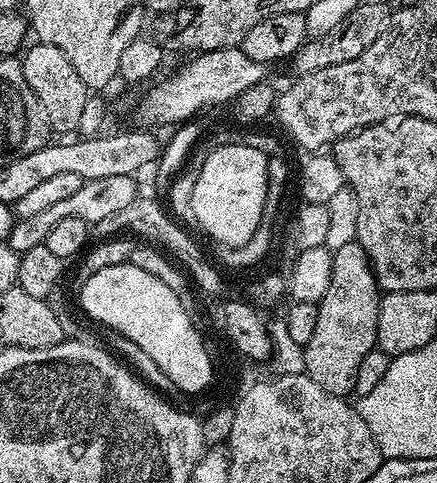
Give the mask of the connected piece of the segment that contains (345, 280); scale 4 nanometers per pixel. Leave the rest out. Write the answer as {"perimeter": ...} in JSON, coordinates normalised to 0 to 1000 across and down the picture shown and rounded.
{"perimeter":[[[808,499],[785,507],[760,526],[757,582],[751,584],[741,615],[725,627],[721,687],[696,716],[698,774],[723,789],[732,805],[792,822],[812,807],[810,791],[826,743],[860,718],[870,596],[822,503]]]}

